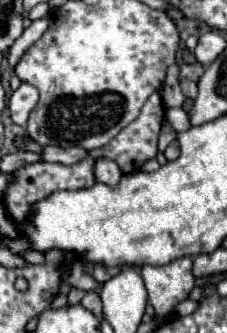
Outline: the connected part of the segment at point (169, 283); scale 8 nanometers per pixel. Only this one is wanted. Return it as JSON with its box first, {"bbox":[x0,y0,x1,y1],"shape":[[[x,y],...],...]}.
{"bbox":[141,257,195,317],"shape":[[[191,257],[175,259],[165,267],[141,267],[141,277],[145,281],[149,303],[155,309],[155,317],[167,317],[177,303],[185,301],[195,285],[191,273]]]}

